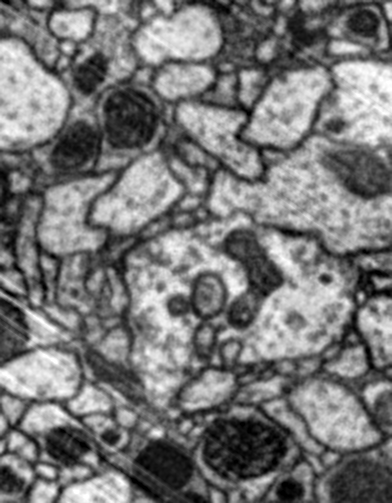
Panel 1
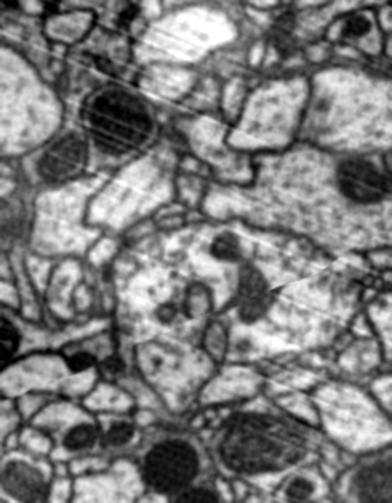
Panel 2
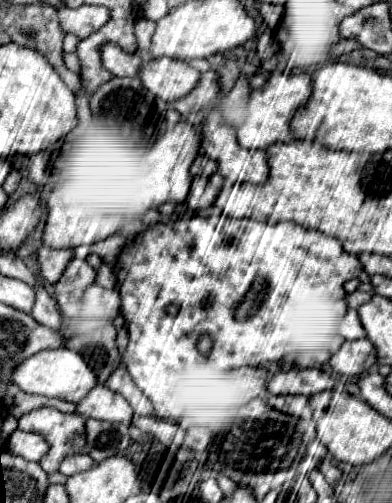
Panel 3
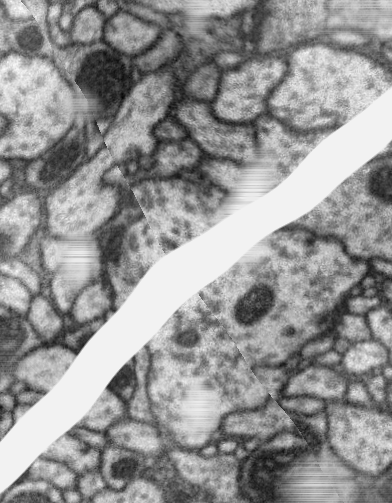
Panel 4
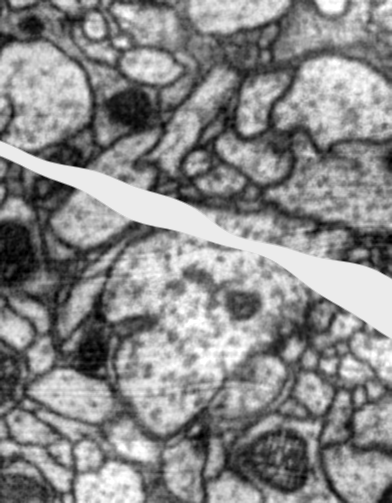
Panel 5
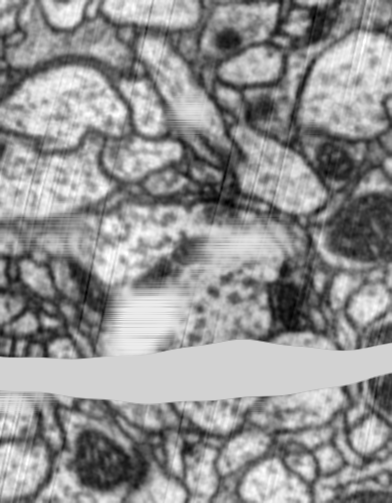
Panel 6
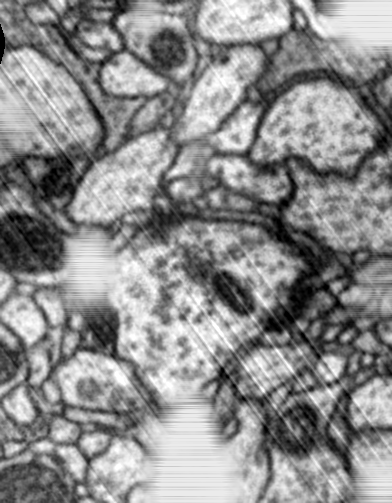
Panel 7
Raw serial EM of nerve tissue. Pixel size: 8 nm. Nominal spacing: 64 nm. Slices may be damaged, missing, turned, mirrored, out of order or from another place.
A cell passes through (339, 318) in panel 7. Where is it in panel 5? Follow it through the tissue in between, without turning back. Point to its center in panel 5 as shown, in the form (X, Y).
(310, 362)

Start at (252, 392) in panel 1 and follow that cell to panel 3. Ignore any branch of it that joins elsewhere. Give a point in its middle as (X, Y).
(300, 381)

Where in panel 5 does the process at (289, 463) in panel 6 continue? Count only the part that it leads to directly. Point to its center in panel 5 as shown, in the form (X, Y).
(88, 456)

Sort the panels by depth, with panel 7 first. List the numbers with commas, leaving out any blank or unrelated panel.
7, 6, 5, 4, 3, 2, 1

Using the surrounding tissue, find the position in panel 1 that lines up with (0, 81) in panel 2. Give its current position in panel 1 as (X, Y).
(10, 77)

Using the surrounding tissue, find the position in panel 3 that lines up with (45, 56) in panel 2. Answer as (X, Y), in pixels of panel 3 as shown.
(55, 52)

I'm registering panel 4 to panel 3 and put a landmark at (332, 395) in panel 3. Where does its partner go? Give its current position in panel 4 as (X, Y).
(339, 400)

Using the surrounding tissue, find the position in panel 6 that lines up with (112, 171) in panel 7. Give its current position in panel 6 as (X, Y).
(278, 160)

